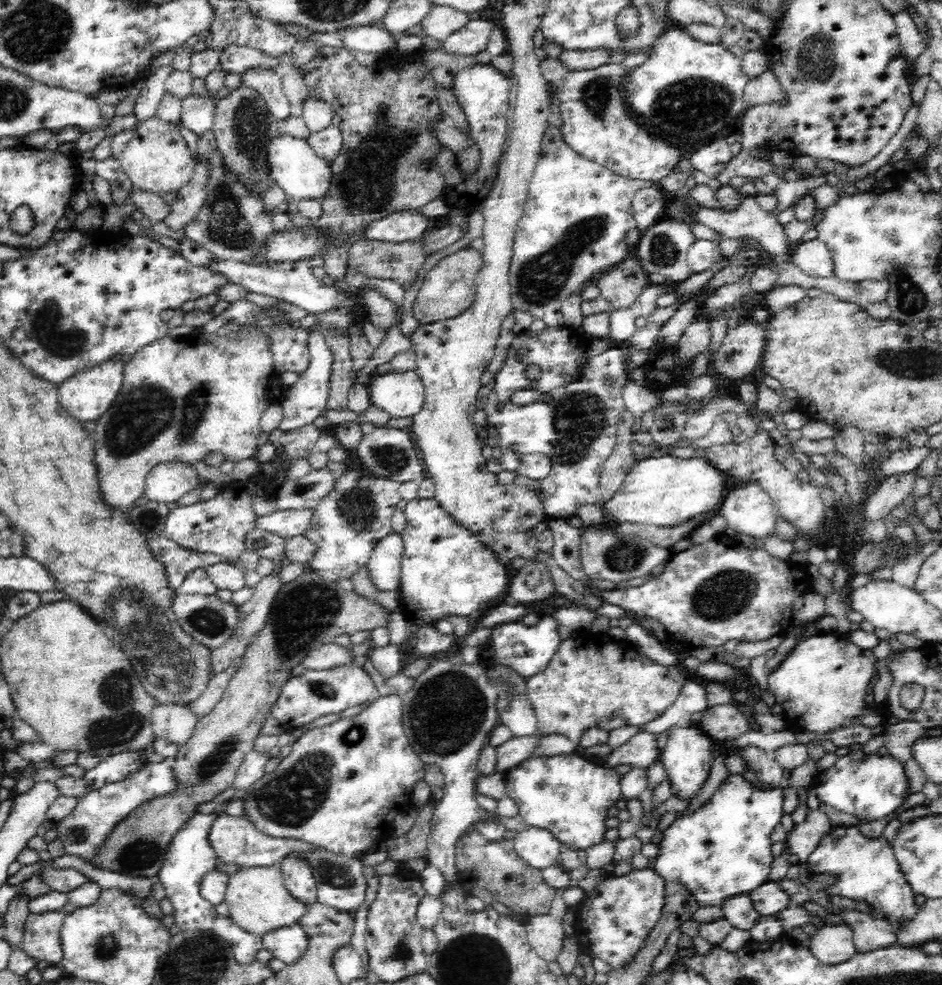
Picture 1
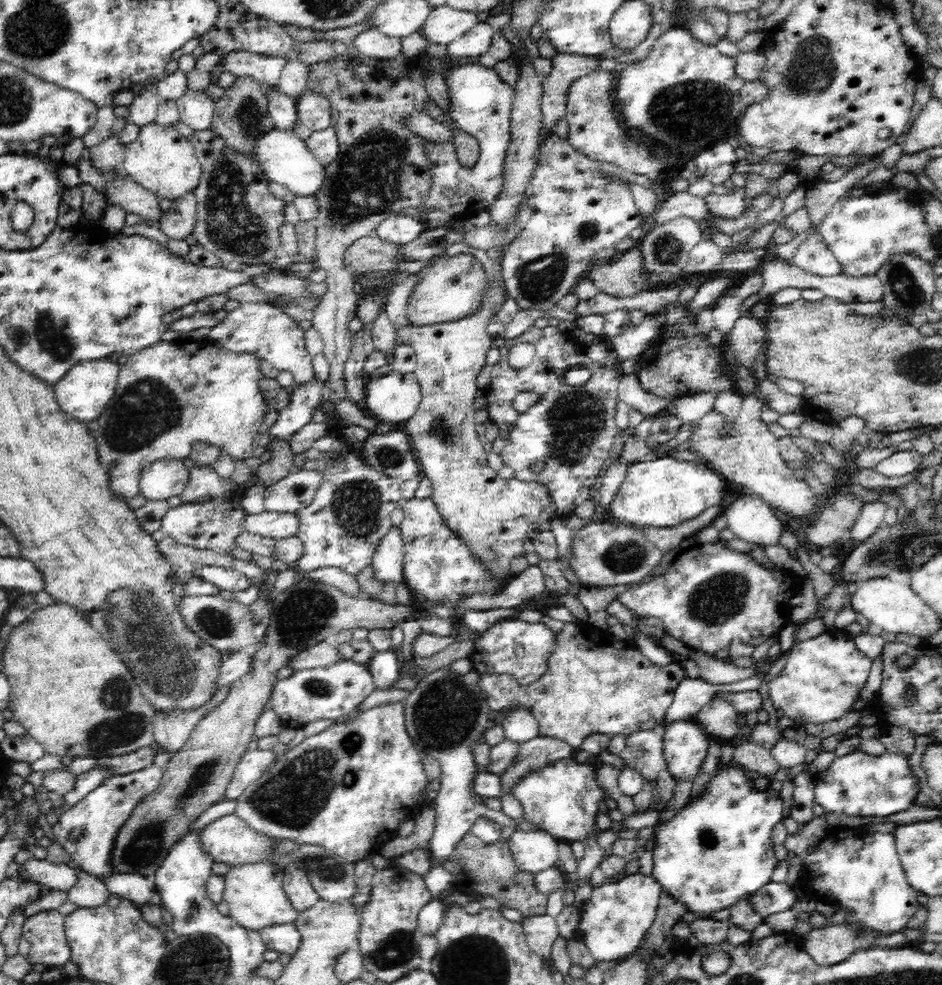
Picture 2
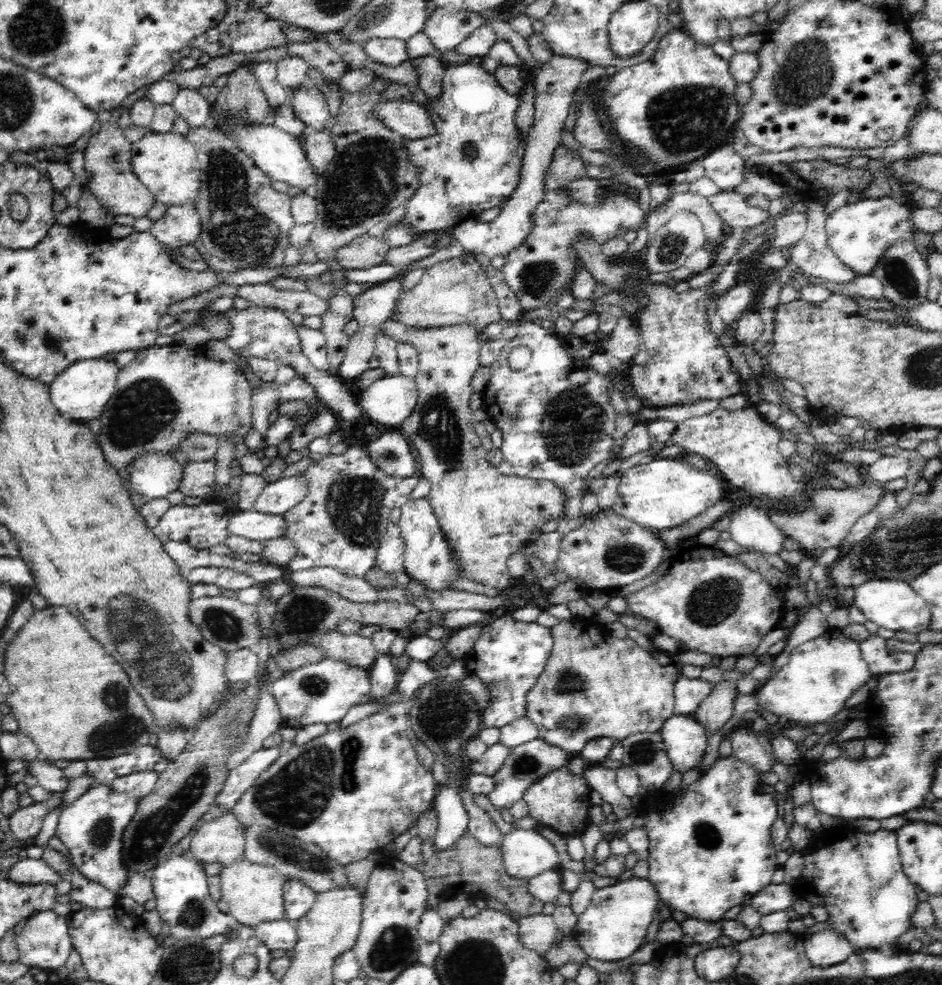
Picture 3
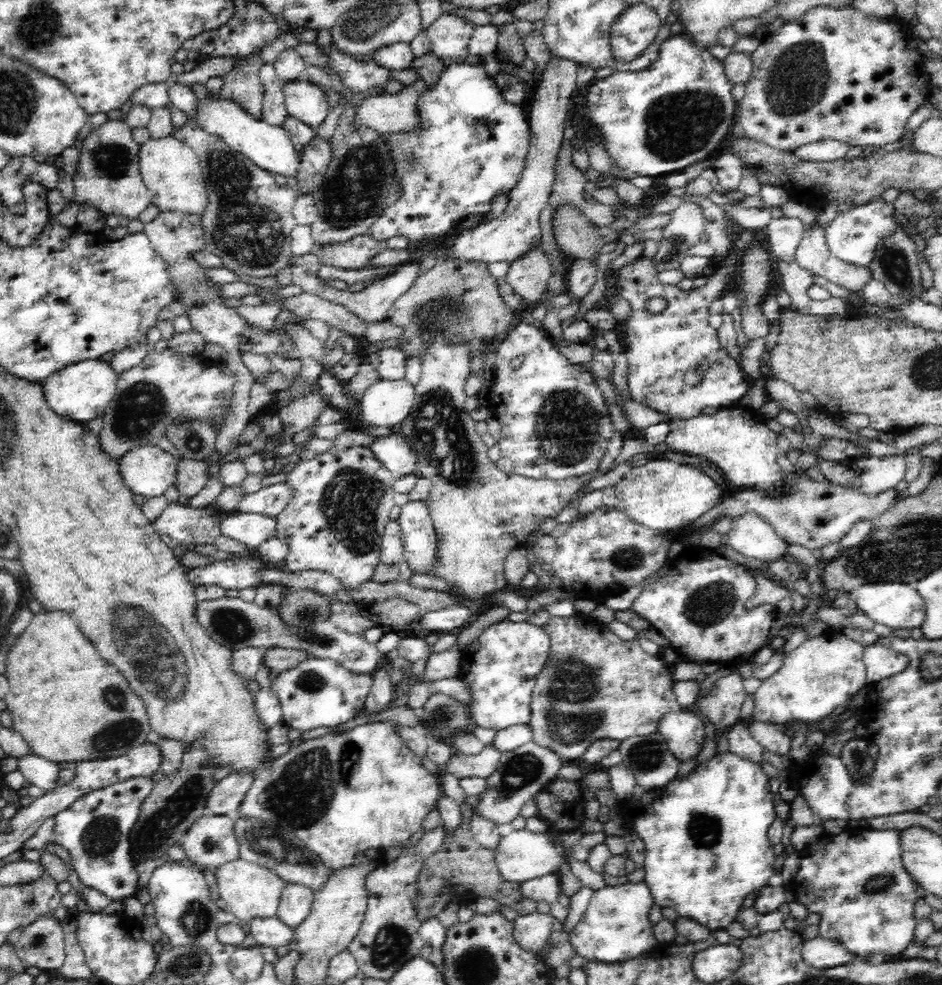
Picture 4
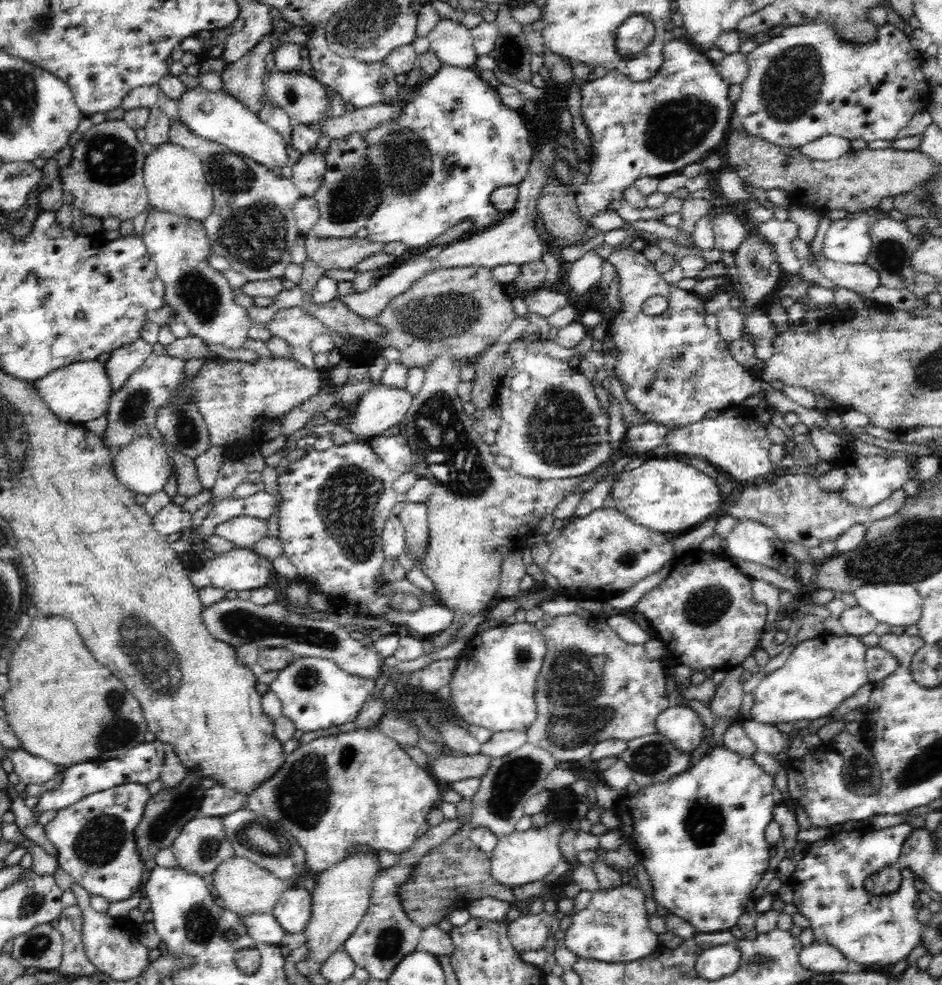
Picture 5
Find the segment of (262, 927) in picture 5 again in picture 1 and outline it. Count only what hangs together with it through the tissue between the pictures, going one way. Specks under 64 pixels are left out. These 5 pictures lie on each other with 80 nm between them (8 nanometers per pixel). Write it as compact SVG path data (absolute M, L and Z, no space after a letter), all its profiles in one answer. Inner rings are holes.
M300 923L283 925L282 928L271 929L262 934L263 948L269 950L274 958L285 962L286 965L298 960L306 949L306 931Z

